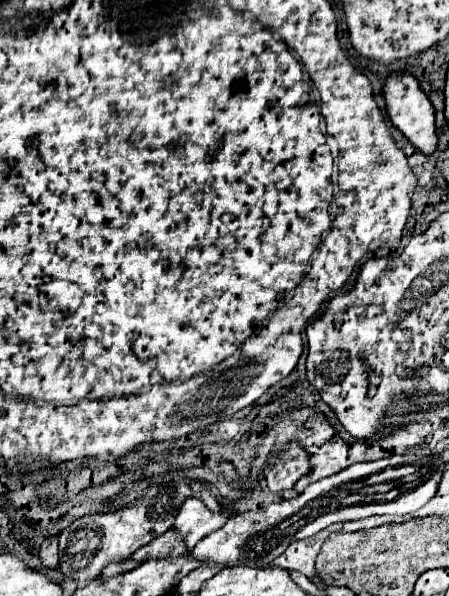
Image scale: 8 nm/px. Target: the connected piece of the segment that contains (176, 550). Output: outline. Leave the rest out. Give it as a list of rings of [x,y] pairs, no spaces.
[[[170,530],[162,534],[162,538],[156,538],[150,542],[150,546],[142,546],[130,560],[134,562],[144,562],[144,560],[174,560],[178,556],[186,554],[186,546],[182,546],[182,538],[174,538]]]

